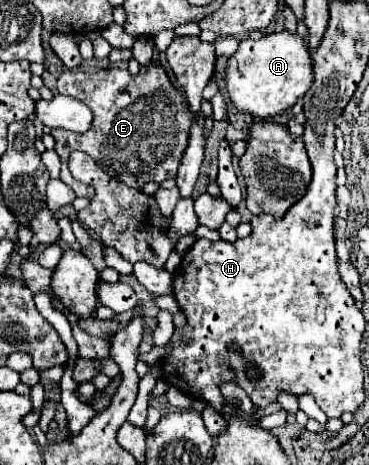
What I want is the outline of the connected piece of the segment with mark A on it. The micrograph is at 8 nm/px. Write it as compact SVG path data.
M288 31L262 35L260 39L244 39L238 51L226 65L226 89L234 107L242 113L250 113L254 119L270 119L286 109L292 109L296 101L312 85L312 59L308 47L300 35Z

